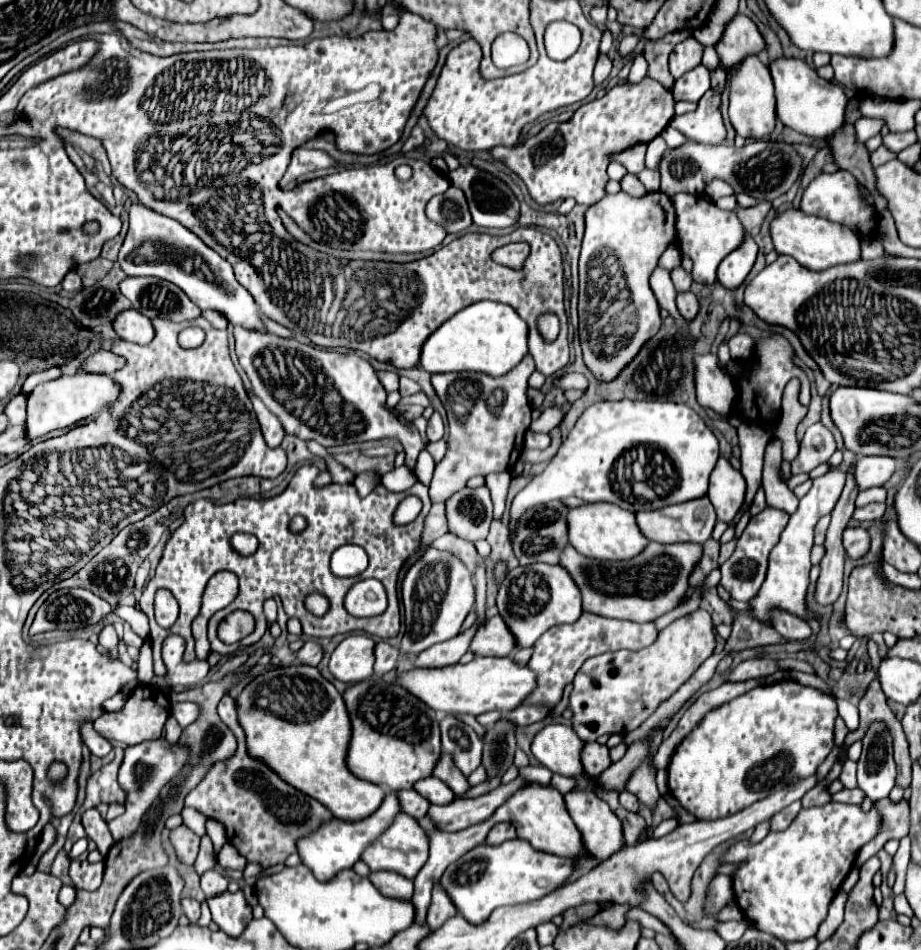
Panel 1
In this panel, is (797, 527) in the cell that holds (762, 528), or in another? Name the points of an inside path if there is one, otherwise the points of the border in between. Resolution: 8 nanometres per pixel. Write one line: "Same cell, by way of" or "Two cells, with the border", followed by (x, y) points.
Two cells, with the border (763, 583), (766, 579), (769, 555), (773, 547), (779, 542), (781, 533), (787, 526), (790, 516)

